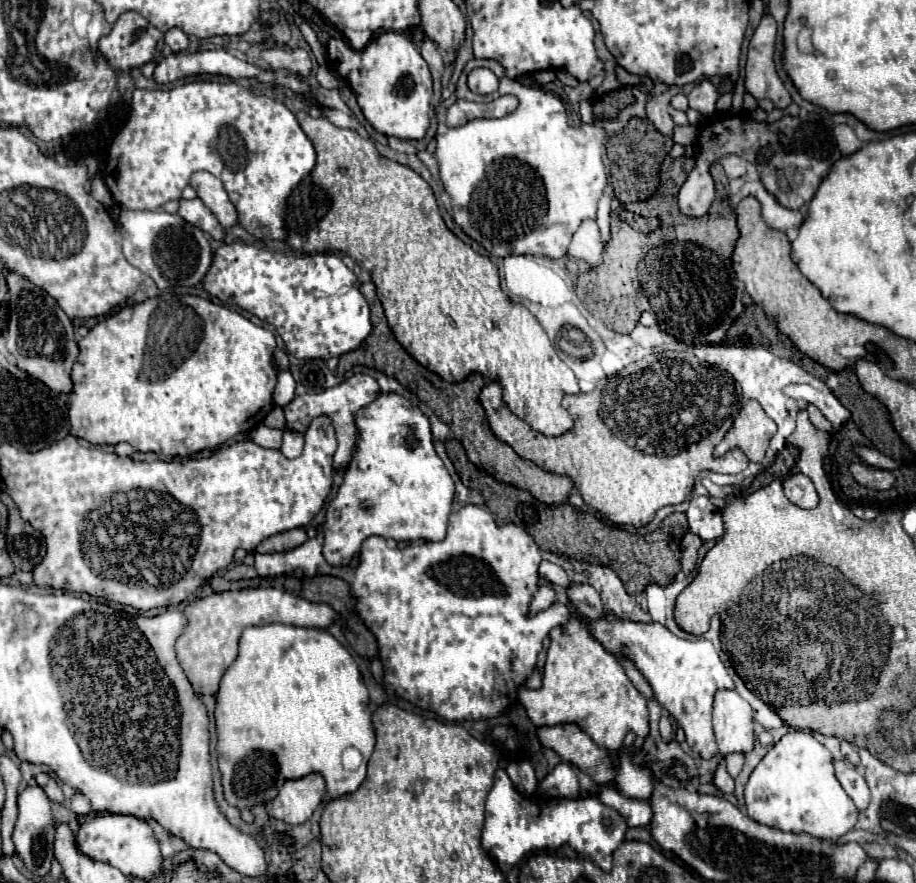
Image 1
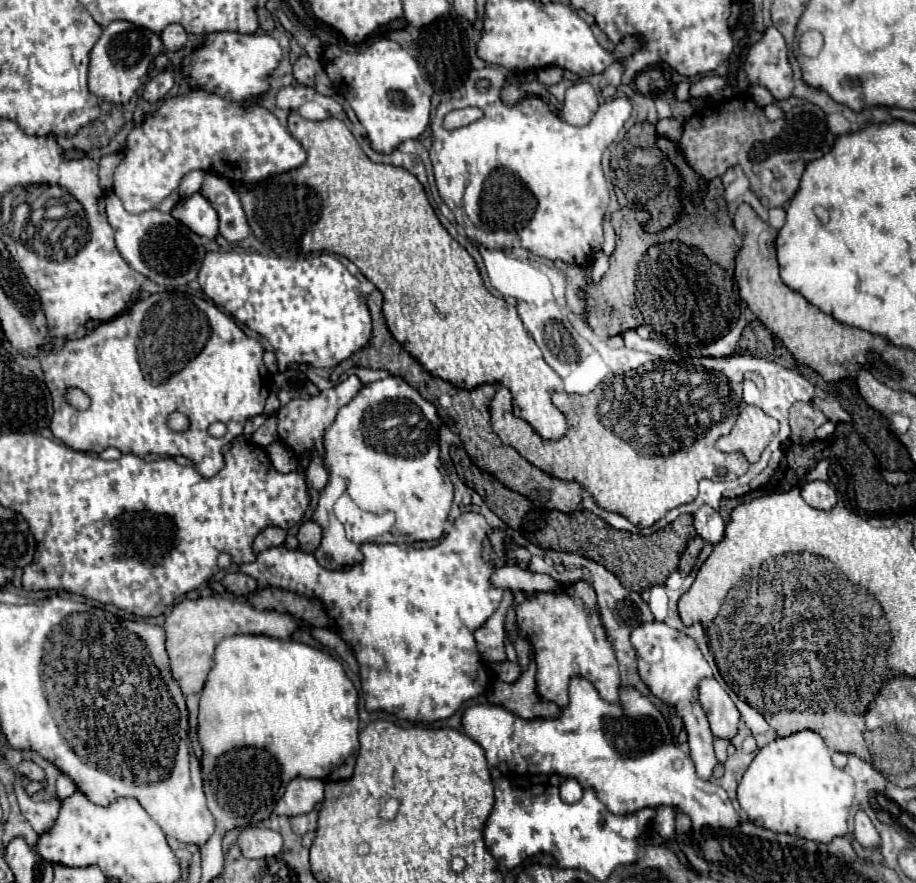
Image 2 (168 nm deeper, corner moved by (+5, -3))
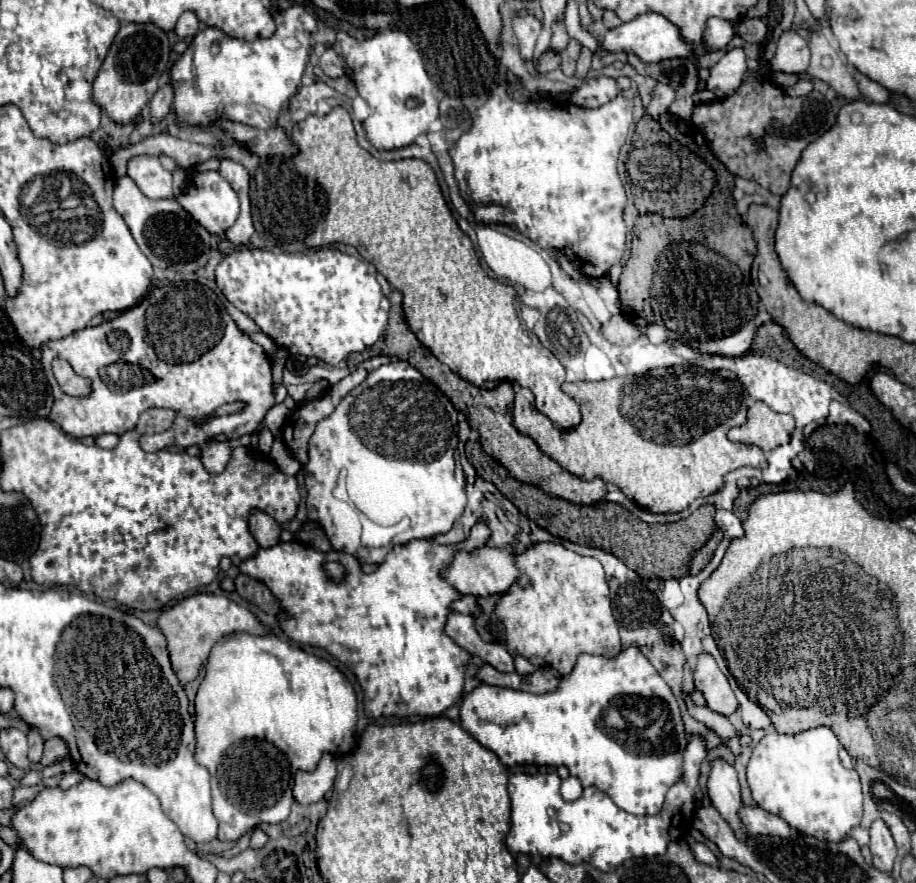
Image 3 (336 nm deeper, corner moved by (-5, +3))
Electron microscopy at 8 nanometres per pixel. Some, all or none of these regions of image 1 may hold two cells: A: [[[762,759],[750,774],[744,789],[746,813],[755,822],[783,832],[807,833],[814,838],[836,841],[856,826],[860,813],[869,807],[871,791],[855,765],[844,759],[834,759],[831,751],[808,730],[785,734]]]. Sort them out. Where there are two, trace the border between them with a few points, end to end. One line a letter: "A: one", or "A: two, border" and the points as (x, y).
A: two, border (834, 759), (835, 777), (860, 812)

